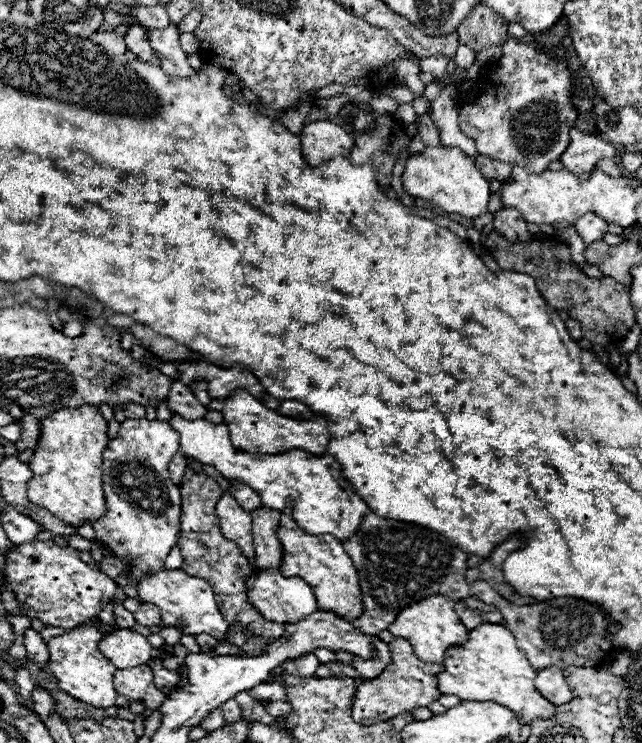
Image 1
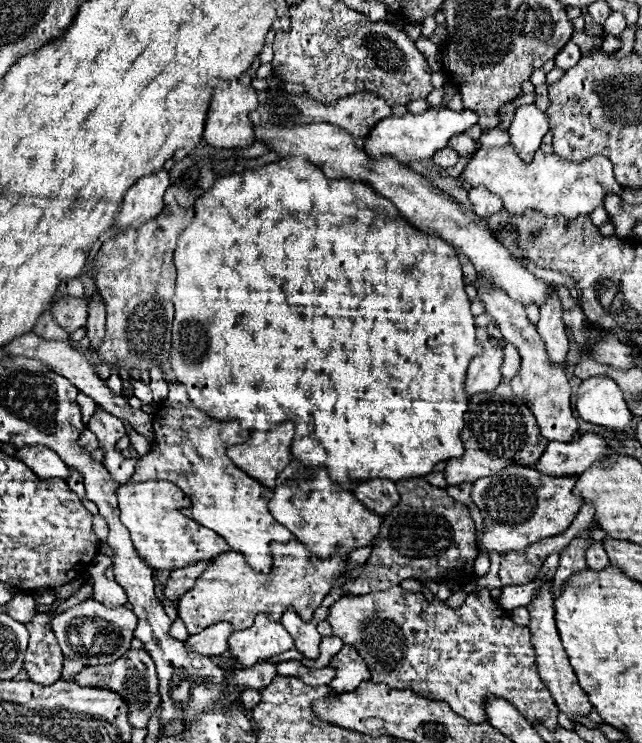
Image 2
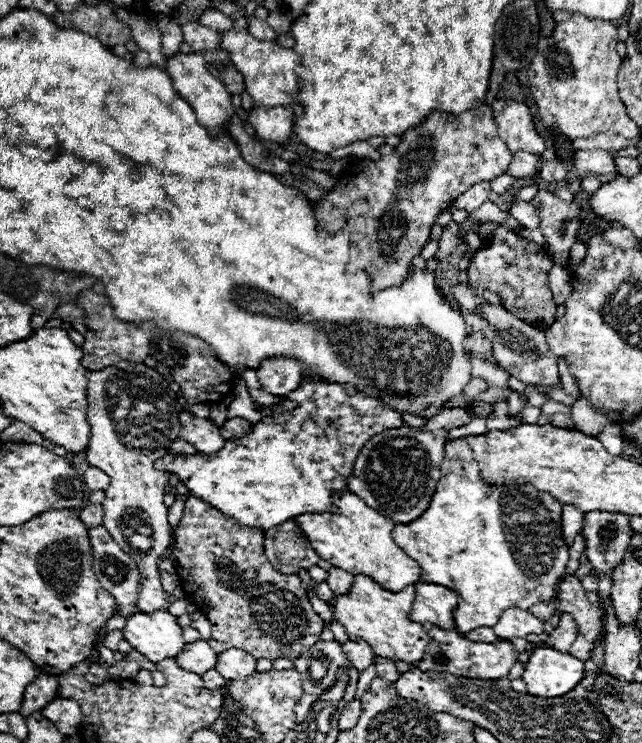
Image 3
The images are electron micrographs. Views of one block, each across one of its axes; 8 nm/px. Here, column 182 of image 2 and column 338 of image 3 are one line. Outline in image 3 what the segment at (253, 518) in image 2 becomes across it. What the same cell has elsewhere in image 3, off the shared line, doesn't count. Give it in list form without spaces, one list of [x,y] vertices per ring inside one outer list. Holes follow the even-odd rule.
[[[306,382],[296,392],[292,392],[292,396],[294,400],[286,398],[280,404],[272,404],[272,414],[276,416],[264,416],[248,436],[226,440],[226,446],[220,452],[212,456],[166,454],[156,462],[156,468],[178,474],[180,482],[186,484],[192,496],[212,504],[224,516],[234,518],[238,524],[268,530],[302,514],[336,514],[338,508],[332,504],[332,492],[348,490],[346,480],[352,474],[356,456],[360,454],[364,444],[384,430],[404,426],[402,416],[394,410],[382,408],[370,398],[346,396],[346,392],[338,384]]]

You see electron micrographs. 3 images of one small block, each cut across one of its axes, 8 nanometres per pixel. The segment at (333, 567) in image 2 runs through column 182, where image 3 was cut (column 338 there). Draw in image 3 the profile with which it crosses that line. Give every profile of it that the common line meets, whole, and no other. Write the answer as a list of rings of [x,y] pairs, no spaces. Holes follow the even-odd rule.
[[[364,574],[354,576],[354,586],[346,594],[336,594],[332,600],[332,616],[338,620],[350,640],[366,640],[376,656],[388,660],[406,660],[416,664],[422,658],[426,646],[430,644],[430,636],[424,632],[422,624],[408,620],[408,612],[414,602],[414,586],[406,586],[402,592],[388,592],[378,582]]]

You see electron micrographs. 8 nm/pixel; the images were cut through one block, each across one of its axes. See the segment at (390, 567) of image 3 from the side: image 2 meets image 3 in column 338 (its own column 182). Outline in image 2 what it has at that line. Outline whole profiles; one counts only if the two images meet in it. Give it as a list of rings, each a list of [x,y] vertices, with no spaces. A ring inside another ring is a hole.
[[[146,480],[136,484],[122,484],[116,490],[120,504],[120,520],[130,530],[136,554],[152,570],[176,570],[196,564],[200,560],[212,560],[214,556],[232,550],[224,538],[216,532],[196,524],[192,518],[184,516],[182,510],[190,508],[190,500],[182,490],[166,480]]]

